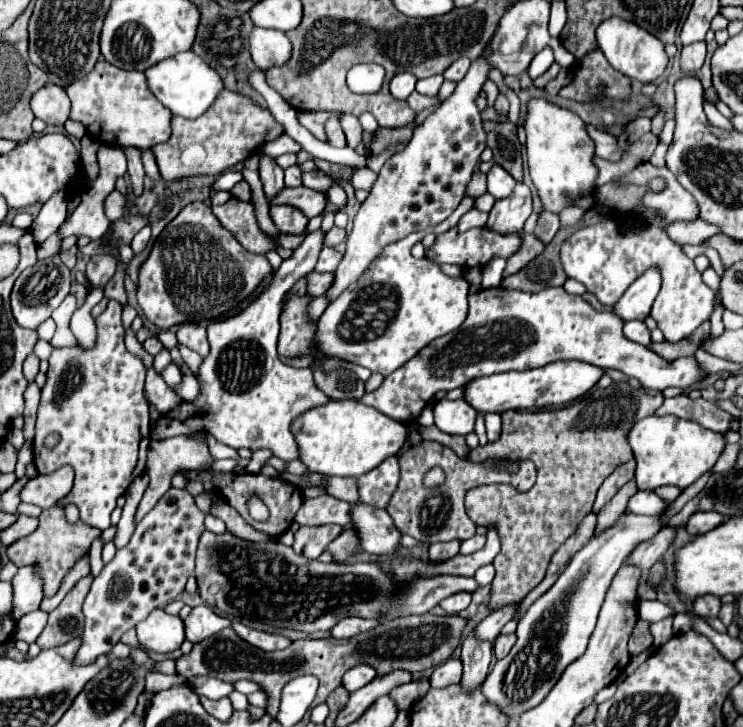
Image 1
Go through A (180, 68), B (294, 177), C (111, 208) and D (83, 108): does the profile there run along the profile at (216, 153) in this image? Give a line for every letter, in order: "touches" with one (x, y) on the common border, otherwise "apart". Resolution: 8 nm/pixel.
A: touches (203, 113)
B: apart
C: apart
D: touches (170, 134)

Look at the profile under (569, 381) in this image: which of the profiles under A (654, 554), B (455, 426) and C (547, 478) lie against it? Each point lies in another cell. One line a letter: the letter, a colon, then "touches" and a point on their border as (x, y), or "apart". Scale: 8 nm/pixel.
A: apart
B: touches (470, 404)
C: touches (550, 407)

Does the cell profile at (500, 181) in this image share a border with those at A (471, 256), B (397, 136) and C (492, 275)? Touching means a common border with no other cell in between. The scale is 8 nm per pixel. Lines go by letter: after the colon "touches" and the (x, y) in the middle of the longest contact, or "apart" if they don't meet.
A: apart
B: apart
C: apart

